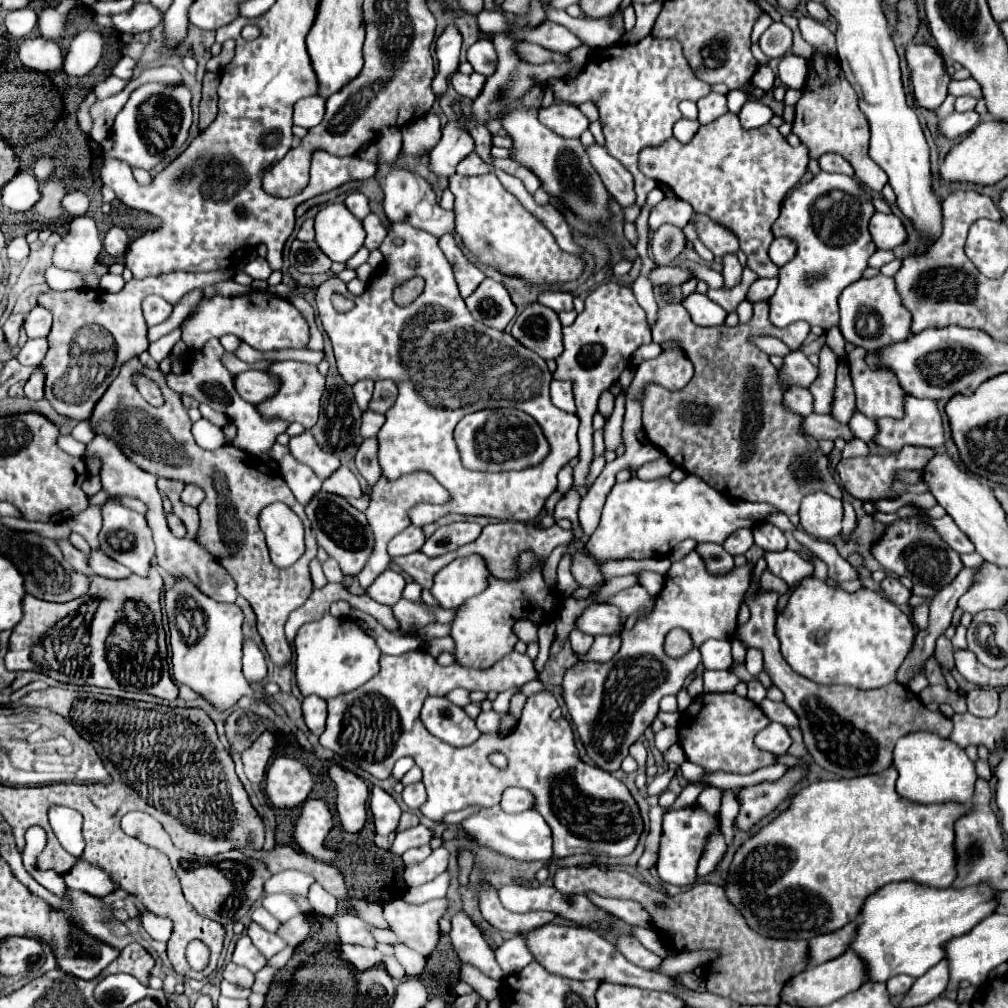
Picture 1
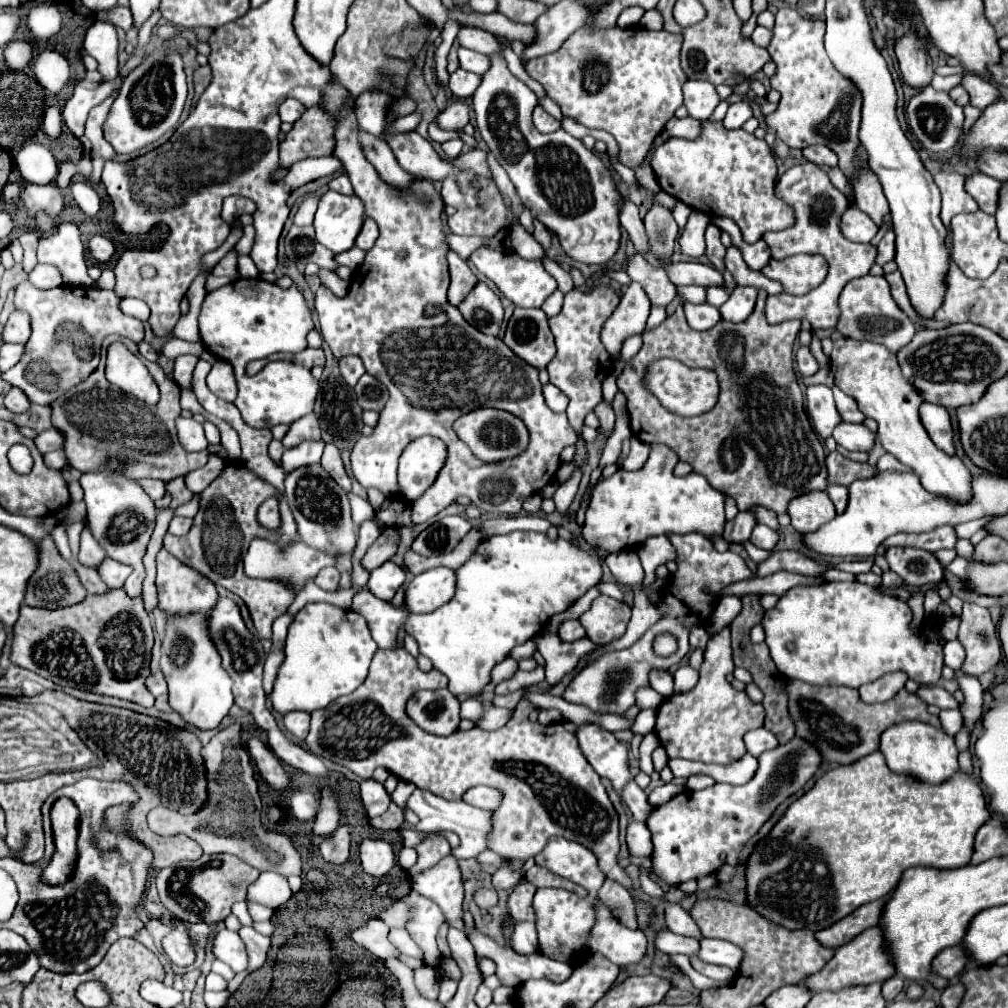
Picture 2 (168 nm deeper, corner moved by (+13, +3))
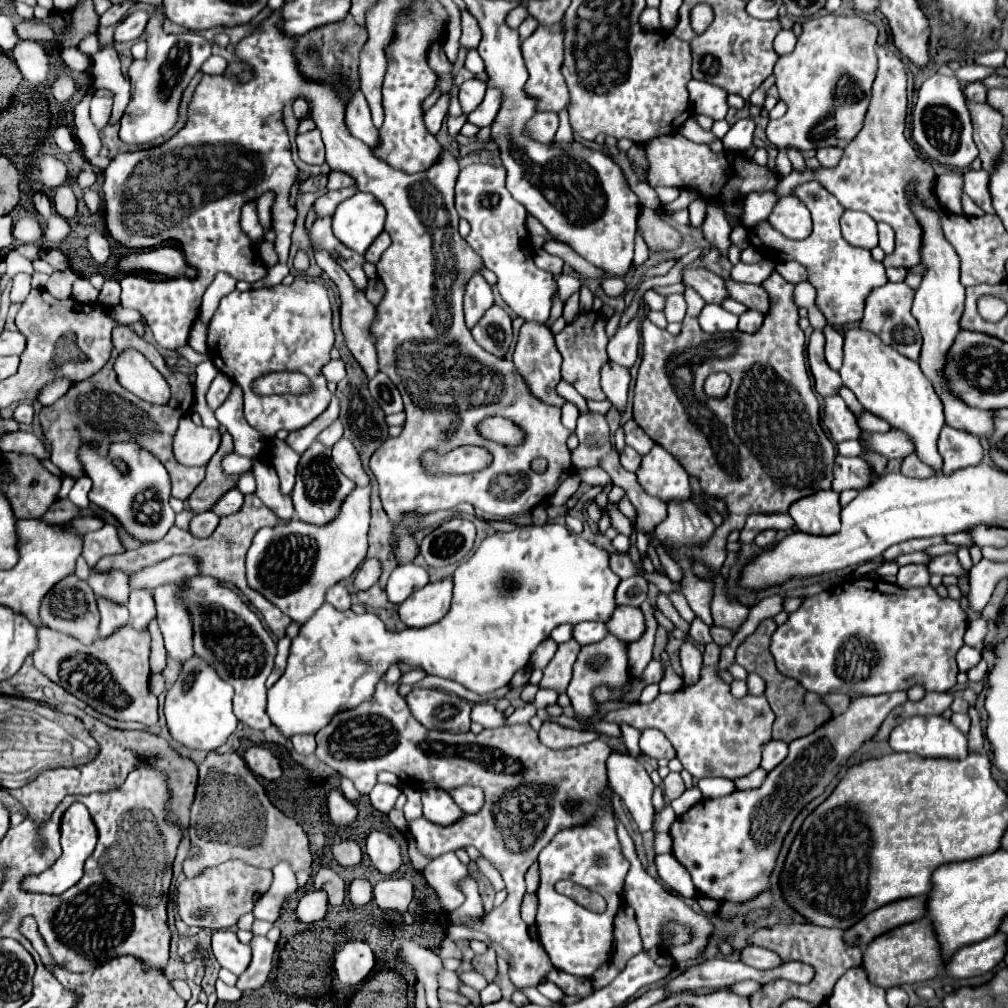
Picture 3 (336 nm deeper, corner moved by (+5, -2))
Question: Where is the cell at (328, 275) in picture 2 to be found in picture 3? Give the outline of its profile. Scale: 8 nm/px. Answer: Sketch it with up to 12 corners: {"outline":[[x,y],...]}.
{"outline":[[327,252],[317,266],[341,298],[341,330],[353,358],[371,380],[377,352],[367,328],[375,306]]}

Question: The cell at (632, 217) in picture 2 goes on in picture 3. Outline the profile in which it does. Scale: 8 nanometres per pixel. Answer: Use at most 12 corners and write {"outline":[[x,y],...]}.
{"outline":[[681,268],[681,282],[705,302],[727,298],[723,278],[705,268]]}

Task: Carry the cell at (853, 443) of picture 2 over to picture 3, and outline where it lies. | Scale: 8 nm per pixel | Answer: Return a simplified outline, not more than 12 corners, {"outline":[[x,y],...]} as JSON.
{"outline":[[873,432],[863,444],[885,456],[913,454],[911,440],[903,432]]}

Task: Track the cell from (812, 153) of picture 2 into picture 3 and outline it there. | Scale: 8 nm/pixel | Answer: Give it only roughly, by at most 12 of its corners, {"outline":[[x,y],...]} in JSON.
{"outline":[[819,148],[817,160],[825,168],[839,164],[843,150]]}

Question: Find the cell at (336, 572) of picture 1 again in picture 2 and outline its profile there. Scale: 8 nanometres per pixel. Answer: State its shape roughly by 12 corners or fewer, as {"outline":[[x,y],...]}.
{"outline":[[325,567],[317,573],[315,583],[325,591],[335,591],[339,571]]}

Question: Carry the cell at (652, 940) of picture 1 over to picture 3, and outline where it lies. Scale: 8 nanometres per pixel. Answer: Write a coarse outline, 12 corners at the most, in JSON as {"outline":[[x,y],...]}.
{"outline":[[741,980],[729,990],[739,996],[749,996],[761,984],[755,980]]}

